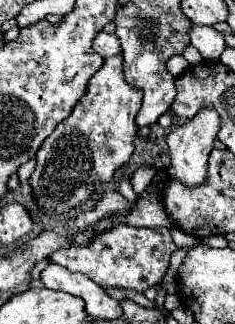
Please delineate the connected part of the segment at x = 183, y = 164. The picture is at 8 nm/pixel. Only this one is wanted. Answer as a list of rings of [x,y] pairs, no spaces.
[[[204,108],[198,116],[194,116],[192,120],[188,120],[186,124],[174,128],[168,134],[168,150],[170,150],[170,158],[172,164],[168,168],[168,176],[172,180],[178,180],[186,186],[202,186],[208,178],[208,156],[214,148],[214,140],[218,134],[218,114],[212,108]]]

